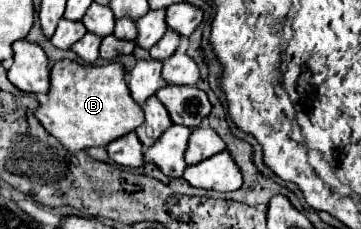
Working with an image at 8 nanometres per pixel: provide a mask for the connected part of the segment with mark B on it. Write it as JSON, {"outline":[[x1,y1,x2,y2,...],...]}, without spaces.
{"outline":[[60,60,50,70,48,104,38,106,36,116,42,126,70,152,90,146,108,146,112,140,136,130,144,120,144,110,126,88,126,70,118,62,86,66,74,60]]}

